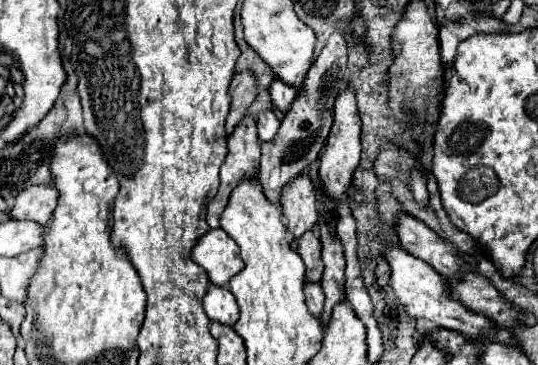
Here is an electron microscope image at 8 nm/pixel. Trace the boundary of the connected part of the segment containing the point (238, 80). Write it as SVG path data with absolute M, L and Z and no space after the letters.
M242 71L236 73L230 87L228 87L228 95L232 97L232 105L230 105L230 113L234 115L234 119L230 119L226 123L226 129L234 129L236 123L240 121L240 115L244 115L248 111L248 107L252 105L252 101L256 99L256 79L250 71Z

